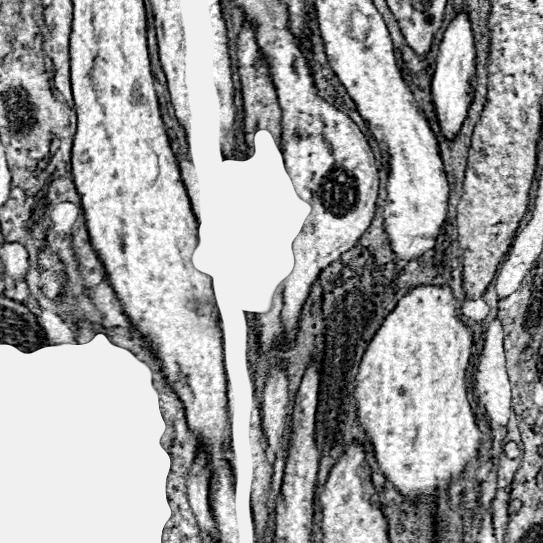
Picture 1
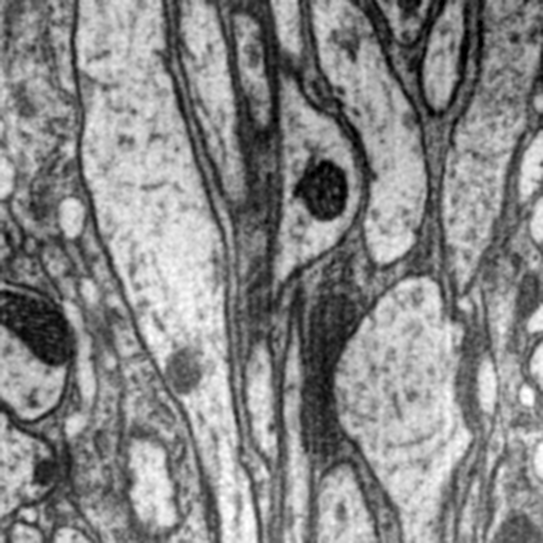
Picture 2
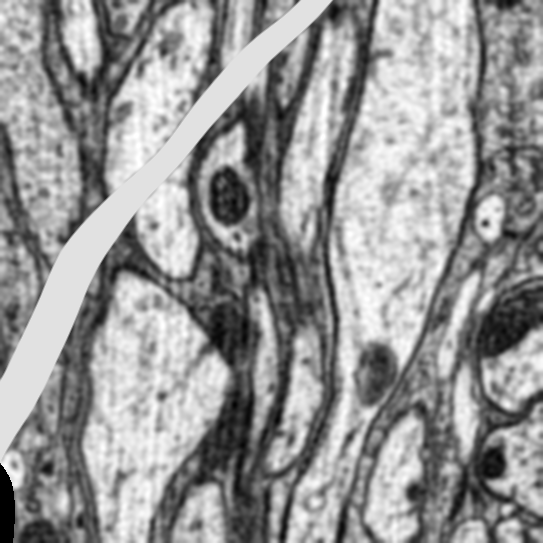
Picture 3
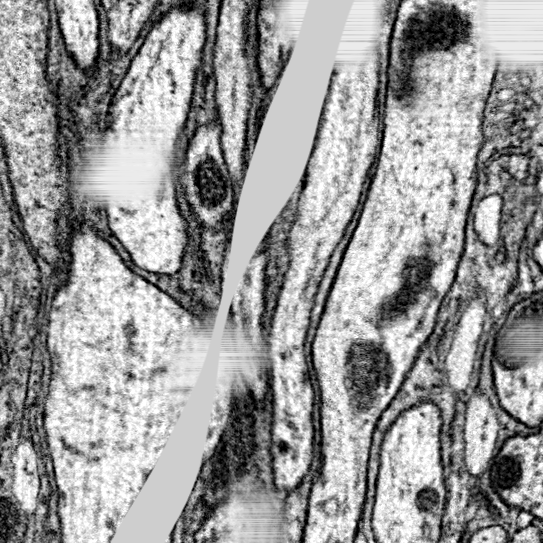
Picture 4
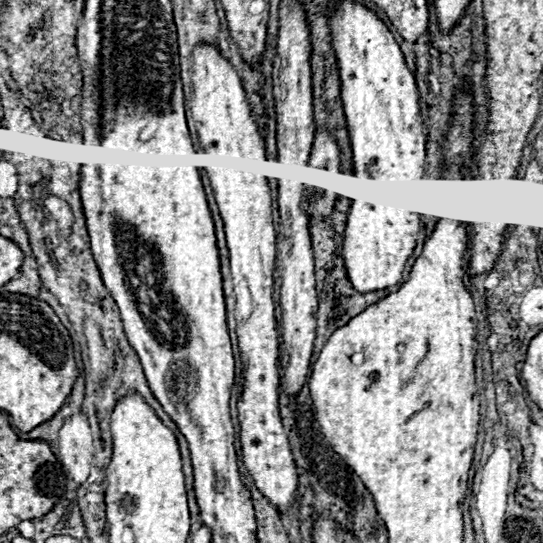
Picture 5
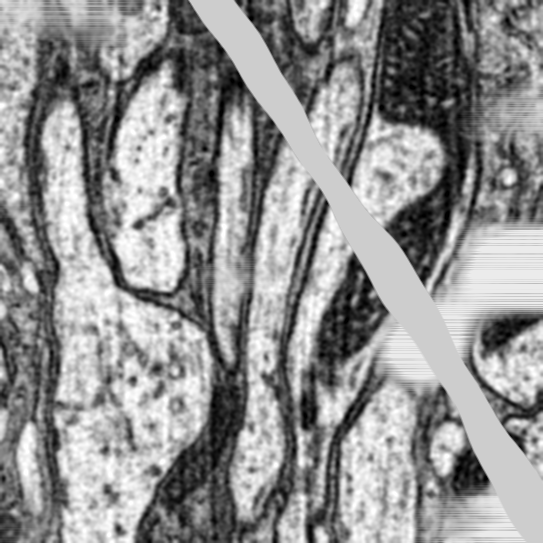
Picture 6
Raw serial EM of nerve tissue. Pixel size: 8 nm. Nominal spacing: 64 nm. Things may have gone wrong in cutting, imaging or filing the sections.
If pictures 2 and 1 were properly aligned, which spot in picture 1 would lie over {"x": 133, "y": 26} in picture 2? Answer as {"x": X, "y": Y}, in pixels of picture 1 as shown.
{"x": 120, "y": 31}

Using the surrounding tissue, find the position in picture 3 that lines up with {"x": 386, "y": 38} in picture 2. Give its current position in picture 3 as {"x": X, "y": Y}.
{"x": 142, "y": 29}

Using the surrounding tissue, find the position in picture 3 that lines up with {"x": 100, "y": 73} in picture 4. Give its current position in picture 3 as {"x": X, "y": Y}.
{"x": 99, "y": 67}

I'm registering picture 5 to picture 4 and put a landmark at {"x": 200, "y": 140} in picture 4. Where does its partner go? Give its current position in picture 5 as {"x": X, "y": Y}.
{"x": 330, "y": 130}

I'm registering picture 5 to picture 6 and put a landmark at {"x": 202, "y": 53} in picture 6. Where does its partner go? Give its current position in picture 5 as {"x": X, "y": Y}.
{"x": 328, "y": 17}

